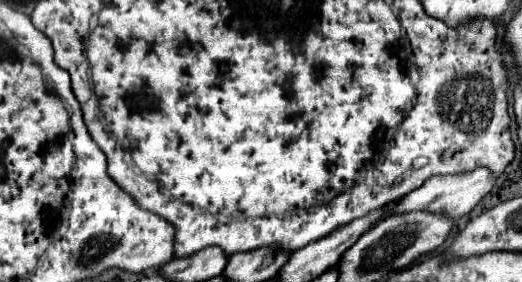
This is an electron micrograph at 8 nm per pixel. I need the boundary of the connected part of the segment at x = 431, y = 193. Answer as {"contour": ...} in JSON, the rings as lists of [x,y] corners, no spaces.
{"contour":[[[477,168],[473,172],[465,172],[459,176],[433,176],[421,188],[417,188],[415,192],[409,192],[399,202],[395,202],[393,208],[385,214],[385,218],[393,216],[393,214],[413,212],[413,210],[425,210],[425,212],[433,212],[433,214],[445,214],[449,218],[459,218],[463,214],[469,214],[473,210],[473,206],[493,188],[493,184],[495,184],[495,178],[491,176],[491,172],[487,168]]]}

